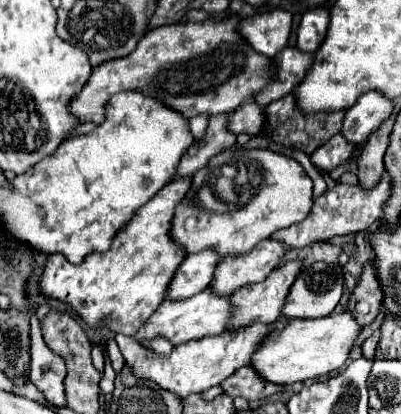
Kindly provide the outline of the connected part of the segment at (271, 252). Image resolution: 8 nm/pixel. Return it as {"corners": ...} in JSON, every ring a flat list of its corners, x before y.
{"corners":[[268,239,260,241,260,245,256,245,256,249,248,251,246,255,224,257,222,263,216,267,210,287,216,289,216,293,234,293,246,283,264,281,270,271,278,267,286,251,288,245,276,239]]}

